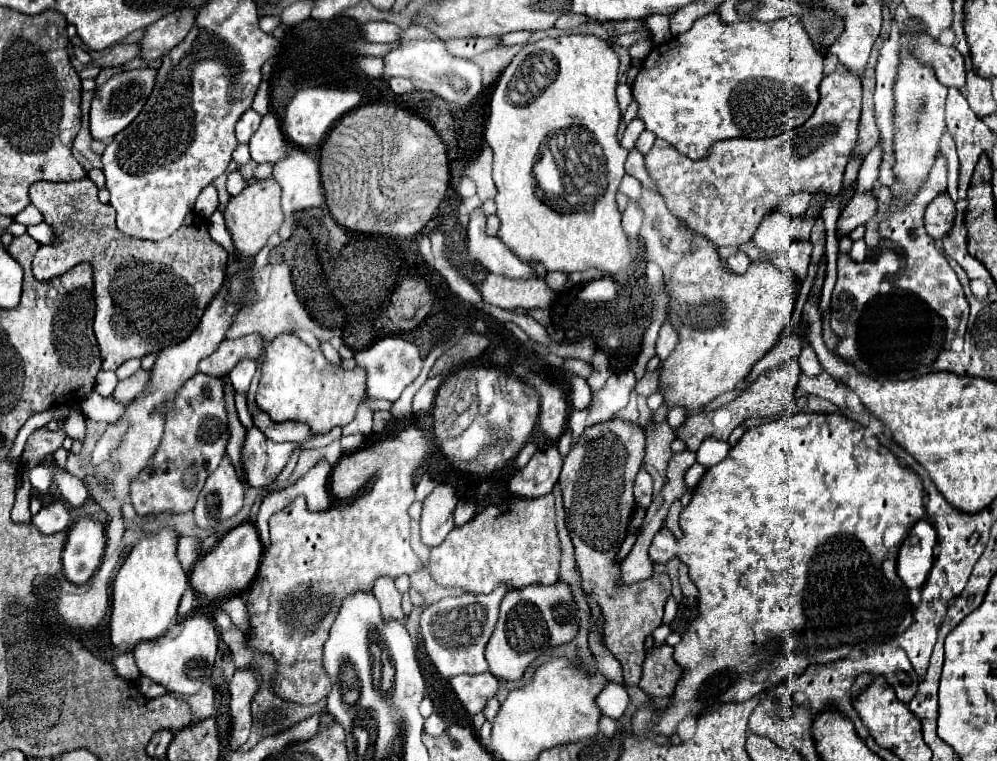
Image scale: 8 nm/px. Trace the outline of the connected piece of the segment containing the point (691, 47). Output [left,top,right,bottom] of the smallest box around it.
[632,14,824,160]

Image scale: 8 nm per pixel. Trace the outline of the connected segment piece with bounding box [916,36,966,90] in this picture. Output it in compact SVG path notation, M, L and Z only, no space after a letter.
M920 36L916 44L916 56L922 62L930 62L936 70L938 80L944 86L952 88L964 88L966 84L966 72L964 72L964 58L956 48L946 48L944 44L932 42L926 36Z

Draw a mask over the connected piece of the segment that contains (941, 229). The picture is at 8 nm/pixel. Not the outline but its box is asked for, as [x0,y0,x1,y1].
[924,194,956,238]

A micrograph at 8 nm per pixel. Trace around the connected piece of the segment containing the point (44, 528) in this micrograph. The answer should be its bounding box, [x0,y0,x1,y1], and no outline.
[32,484,72,534]

